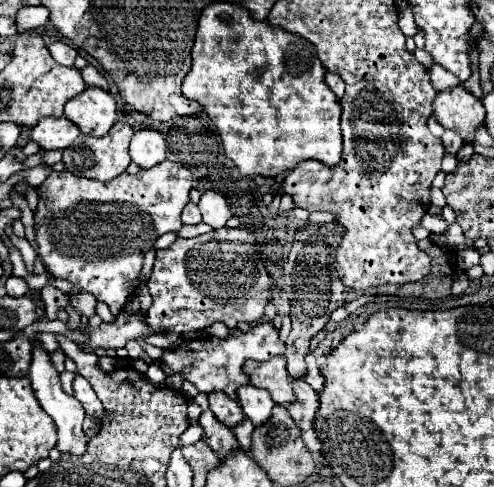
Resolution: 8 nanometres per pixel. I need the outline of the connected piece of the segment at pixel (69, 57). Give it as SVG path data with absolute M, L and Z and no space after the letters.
M61 40L53 42L53 44L49 46L49 52L51 52L51 56L53 56L59 64L63 64L63 66L73 66L73 62L75 62L75 58L77 58L77 54L79 54L77 48L73 48L73 46L69 46L69 44L61 42Z

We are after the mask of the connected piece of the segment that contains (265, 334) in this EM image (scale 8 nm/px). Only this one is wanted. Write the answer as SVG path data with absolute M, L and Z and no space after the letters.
M257 322L249 332L231 330L229 338L197 338L187 340L173 350L165 350L161 362L165 366L167 376L173 372L183 372L189 382L193 382L199 392L215 392L221 390L229 398L237 400L237 388L250 383L249 377L243 371L245 360L271 360L277 354L285 354L285 342L279 338L279 330L271 322Z

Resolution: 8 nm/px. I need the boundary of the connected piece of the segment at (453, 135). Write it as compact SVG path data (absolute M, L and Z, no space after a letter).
M445 130L445 134L441 136L441 142L443 142L445 150L451 152L451 154L457 154L459 148L463 146L463 138L459 136L457 130Z

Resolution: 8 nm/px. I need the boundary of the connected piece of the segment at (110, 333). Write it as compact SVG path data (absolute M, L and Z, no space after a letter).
M139 310L133 314L121 312L113 324L101 324L99 328L85 328L91 338L87 346L91 348L121 348L127 340L141 340L147 342L151 334L157 334L147 324L145 314Z

